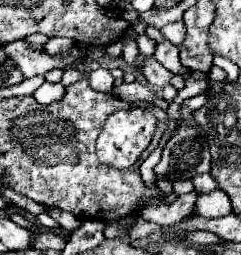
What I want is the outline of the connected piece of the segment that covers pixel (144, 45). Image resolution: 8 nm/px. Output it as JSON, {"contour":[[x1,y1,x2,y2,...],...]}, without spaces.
{"contour":[[137,34,137,44,140,54,134,66,138,69,141,69,143,68,143,62,145,62,145,58,147,58,147,56,151,56,151,54,155,54,155,48,157,48,157,44,155,44,155,40,151,40,151,38,145,34]]}

